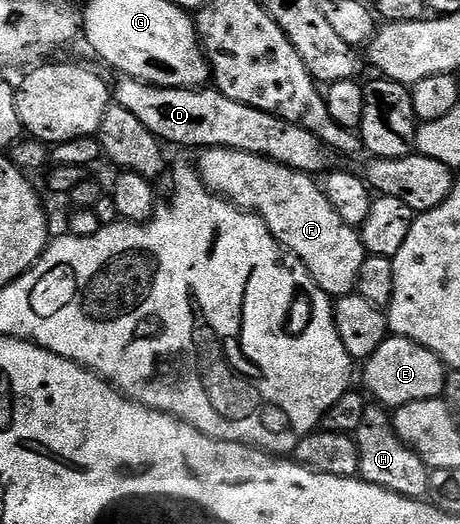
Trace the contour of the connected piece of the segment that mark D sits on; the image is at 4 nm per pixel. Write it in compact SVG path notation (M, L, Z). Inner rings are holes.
M120 76L118 80L119 82L114 82L113 85L114 104L125 107L125 111L129 111L129 115L134 115L142 125L149 127L149 131L153 136L159 138L160 142L167 144L168 141L171 145L184 145L187 149L195 149L194 151L236 149L268 157L270 161L276 161L290 169L312 175L319 175L319 172L322 174L328 168L328 166L326 167L327 156L329 156L327 146L318 137L313 136L308 129L296 122L286 121L280 117L274 117L271 113L249 107L245 103L237 103L214 87L178 89L177 87L150 85L139 81L136 77Z

